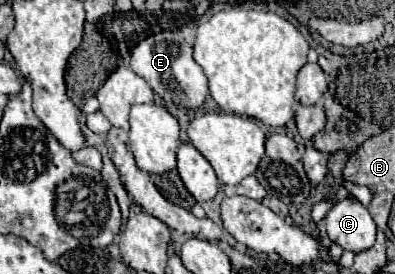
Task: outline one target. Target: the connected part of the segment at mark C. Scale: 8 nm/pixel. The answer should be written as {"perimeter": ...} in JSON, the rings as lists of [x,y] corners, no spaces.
{"perimeter":[[[340,199],[326,215],[328,237],[346,251],[360,253],[374,245],[376,223],[368,209],[354,199]]]}

